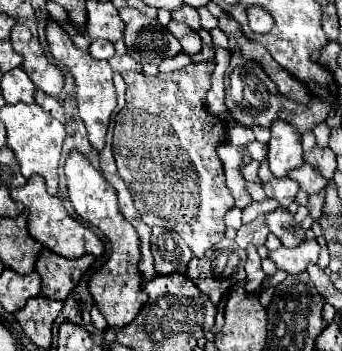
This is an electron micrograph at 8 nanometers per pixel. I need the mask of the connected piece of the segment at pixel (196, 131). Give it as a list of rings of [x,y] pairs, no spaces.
[[[202,61],[202,63],[190,63],[178,71],[172,71],[172,73],[158,73],[156,77],[148,77],[144,73],[136,73],[136,71],[126,71],[122,73],[126,85],[128,85],[128,91],[126,91],[126,107],[118,111],[116,115],[116,123],[114,123],[114,141],[112,141],[112,149],[114,149],[114,159],[116,159],[116,167],[118,167],[118,175],[126,181],[130,193],[132,193],[132,199],[134,199],[134,205],[138,209],[138,213],[142,215],[142,221],[148,225],[148,227],[166,227],[166,229],[172,229],[176,231],[186,243],[188,247],[192,249],[194,257],[202,257],[210,247],[214,247],[218,241],[224,239],[224,231],[226,227],[222,227],[222,219],[224,219],[224,213],[228,209],[234,207],[234,197],[230,193],[230,189],[226,187],[226,179],[224,179],[224,165],[218,157],[218,147],[226,143],[226,123],[224,119],[220,117],[214,117],[208,113],[206,109],[206,93],[210,91],[210,83],[212,83],[212,71],[214,71],[216,63],[214,61]]]

